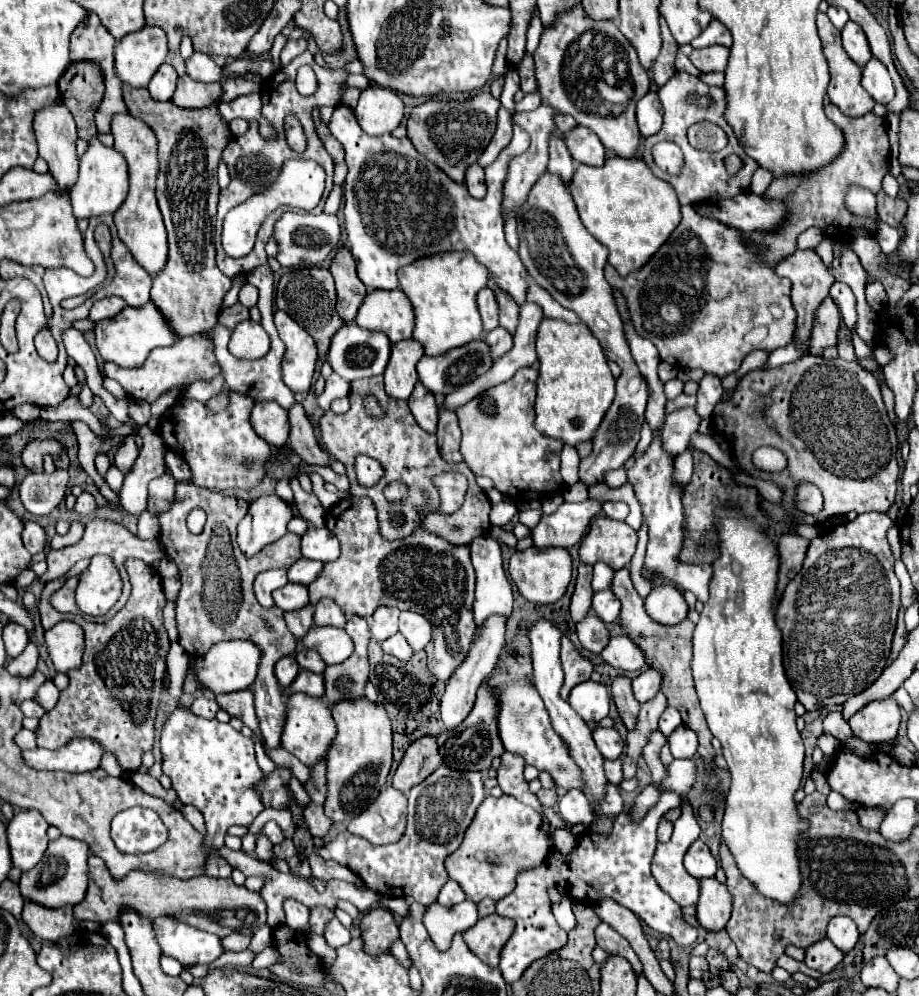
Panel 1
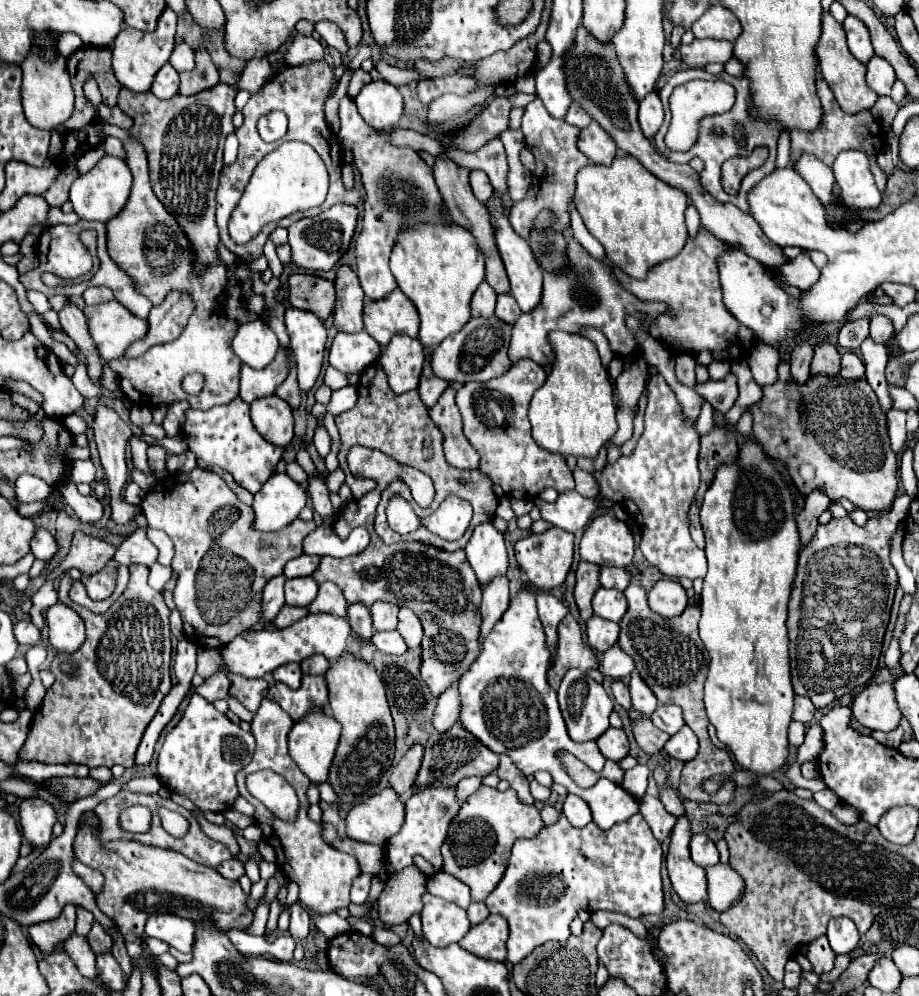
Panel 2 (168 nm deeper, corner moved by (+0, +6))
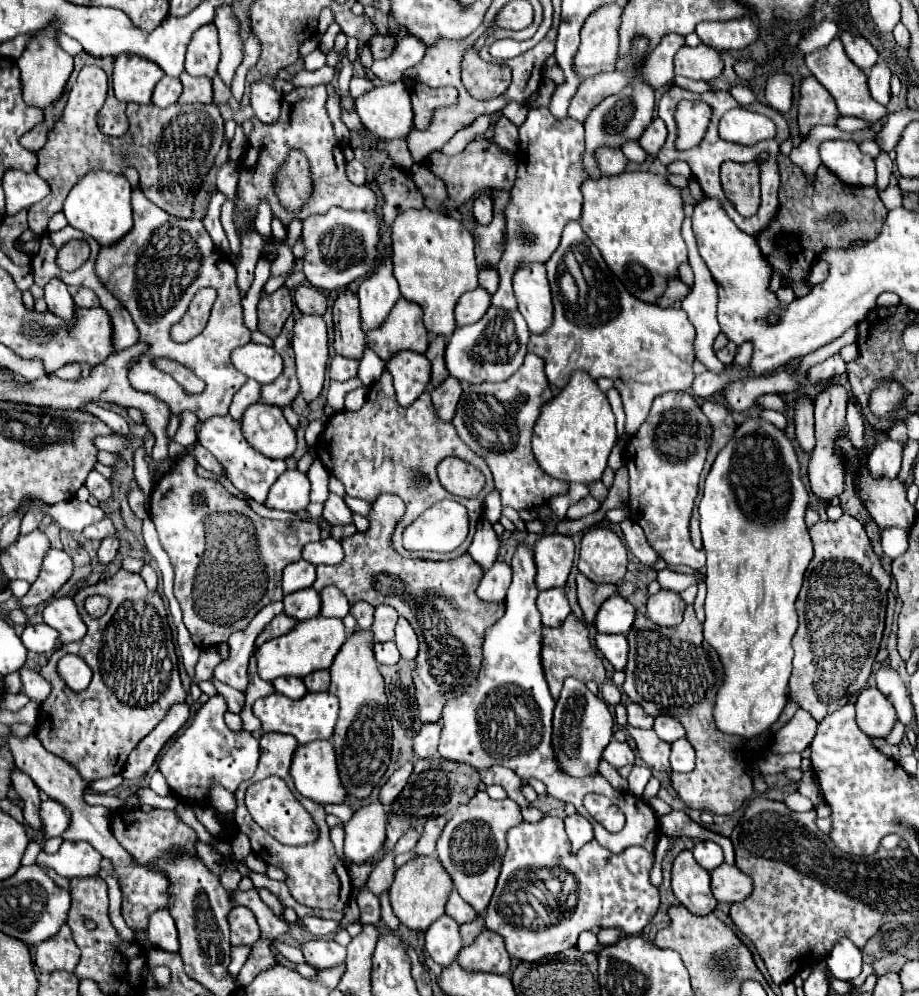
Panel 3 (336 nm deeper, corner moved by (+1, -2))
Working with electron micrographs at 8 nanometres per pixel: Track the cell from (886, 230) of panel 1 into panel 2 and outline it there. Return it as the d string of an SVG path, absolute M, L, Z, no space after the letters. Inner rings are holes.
M861 150L839 152L833 162L833 174L841 188L841 202L855 212L877 208L881 202L881 192L875 186L869 164L869 156Z

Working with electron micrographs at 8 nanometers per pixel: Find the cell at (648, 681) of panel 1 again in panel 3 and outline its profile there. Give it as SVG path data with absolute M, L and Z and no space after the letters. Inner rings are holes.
M630 702L628 706L628 724L636 726L636 728L652 728L654 718L650 714L646 714L642 708L638 708L638 704Z

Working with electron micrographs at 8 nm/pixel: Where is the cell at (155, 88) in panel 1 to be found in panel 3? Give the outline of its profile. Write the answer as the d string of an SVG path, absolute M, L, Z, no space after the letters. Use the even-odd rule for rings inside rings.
M164 76L164 78L156 84L156 88L154 88L152 104L156 104L158 108L168 108L170 104L178 102L180 92L182 92L182 84L180 84L180 80L178 80L178 78Z

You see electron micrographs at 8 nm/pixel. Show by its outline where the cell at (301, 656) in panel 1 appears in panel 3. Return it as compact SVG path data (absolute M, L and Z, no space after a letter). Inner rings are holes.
M316 670L304 678L304 684L310 692L324 692L330 686L330 672L328 670Z

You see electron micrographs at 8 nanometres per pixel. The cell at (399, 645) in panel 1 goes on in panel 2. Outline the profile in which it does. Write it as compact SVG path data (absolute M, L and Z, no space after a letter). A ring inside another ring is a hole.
M393 630L393 632L375 632L371 636L371 642L383 654L403 654L407 650L407 646L405 646L405 642L403 642L403 638L399 636L397 630Z

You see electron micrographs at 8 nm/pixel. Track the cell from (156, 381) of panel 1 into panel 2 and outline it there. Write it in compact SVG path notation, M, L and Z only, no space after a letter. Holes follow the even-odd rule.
M127 140L127 144L123 144L123 146L127 148L127 160L125 162L133 174L133 186L131 186L129 202L125 204L123 212L115 220L111 220L111 224L107 224L107 252L115 260L115 264L133 278L135 288L145 298L149 298L153 306L155 306L155 302L163 302L171 290L177 290L177 292L185 292L191 296L193 312L189 316L185 330L181 332L181 336L177 340L153 346L143 356L139 356L139 360L117 358L117 360L111 360L109 366L117 372L121 384L127 384L127 390L129 390L127 396L133 402L137 402L139 398L145 398L151 402L151 406L157 406L157 404L169 406L173 402L187 400L191 404L191 408L197 408L197 410L207 410L207 408L213 408L219 404L229 404L231 400L235 400L239 396L239 370L241 370L241 360L233 354L231 340L233 340L235 332L239 330L239 326L251 320L251 314L249 314L249 310L243 302L243 296L241 296L239 280L235 276L237 268L227 266L221 260L221 256L217 256L217 264L213 264L213 266L209 264L201 270L195 268L195 264L193 264L195 252L193 252L193 246L191 246L187 234L183 232L183 228L179 226L175 216L165 210L165 206L157 200L157 196L151 190L149 172L147 172L147 154L143 152L143 146L135 144L135 140ZM191 372L201 372L205 376L205 386L197 396L189 396L181 390L183 376L191 374Z

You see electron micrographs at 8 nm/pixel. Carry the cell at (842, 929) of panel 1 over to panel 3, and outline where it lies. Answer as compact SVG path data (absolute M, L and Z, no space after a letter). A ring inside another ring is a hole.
M844 938L844 940L838 940L834 944L826 962L828 962L828 968L830 968L834 978L852 980L860 974L862 954L860 954L860 948L852 940Z

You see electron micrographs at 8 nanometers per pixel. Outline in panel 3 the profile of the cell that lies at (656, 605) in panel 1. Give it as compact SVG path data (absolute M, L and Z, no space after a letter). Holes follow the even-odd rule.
M660 590L648 598L646 616L658 626L676 626L686 610L684 600L674 590Z

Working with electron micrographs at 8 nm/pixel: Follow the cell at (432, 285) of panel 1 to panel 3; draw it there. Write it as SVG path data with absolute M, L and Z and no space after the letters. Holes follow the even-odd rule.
M428 208L406 210L392 224L392 260L402 296L424 310L426 330L448 338L456 328L454 308L458 298L478 288L478 264L470 230L460 220Z

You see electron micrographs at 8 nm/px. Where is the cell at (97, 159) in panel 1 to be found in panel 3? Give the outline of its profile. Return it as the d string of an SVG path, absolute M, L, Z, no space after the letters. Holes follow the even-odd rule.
M106 170L88 172L68 194L64 202L64 214L70 226L98 240L100 246L114 244L132 228L132 208L130 208L130 182L122 174L112 174Z

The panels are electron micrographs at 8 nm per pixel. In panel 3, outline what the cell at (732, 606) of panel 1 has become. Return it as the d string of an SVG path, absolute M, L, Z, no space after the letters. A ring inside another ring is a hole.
M750 418L746 420L742 426L738 426L734 438L730 440L730 444L726 444L726 448L722 448L722 452L716 456L712 470L706 476L706 484L704 484L704 496L700 500L700 530L702 530L702 542L704 542L704 552L706 552L706 586L708 586L708 594L706 594L706 620L704 620L704 640L718 652L718 658L722 662L724 668L724 680L722 686L718 688L716 694L716 704L712 710L716 728L720 732L738 736L742 740L760 740L766 732L770 732L772 724L778 722L780 714L784 712L786 706L786 688L788 688L788 678L792 672L792 646L790 640L798 628L798 616L796 616L796 608L794 602L798 598L800 586L802 586L802 578L804 572L812 560L812 540L808 536L808 528L804 524L804 512L808 506L808 492L800 480L800 464L796 460L796 452L792 442L786 438L784 430L778 430L776 426L768 424L762 418Z

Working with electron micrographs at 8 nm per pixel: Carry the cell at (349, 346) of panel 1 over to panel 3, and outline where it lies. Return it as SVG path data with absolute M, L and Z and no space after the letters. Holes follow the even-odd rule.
M334 356L334 360L330 362L330 368L328 368L328 374L332 380L348 380L348 378L354 378L356 372L358 372L358 360L350 360L346 356Z

